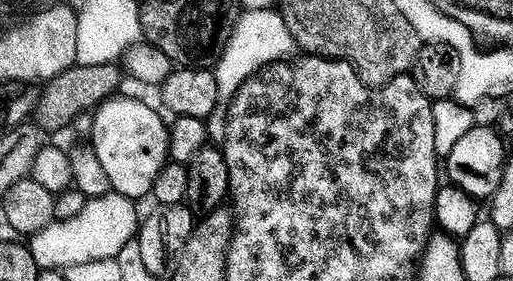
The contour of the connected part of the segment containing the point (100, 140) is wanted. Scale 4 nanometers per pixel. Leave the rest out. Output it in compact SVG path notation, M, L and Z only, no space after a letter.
M116 93L94 108L89 145L101 160L109 176L111 191L132 201L150 196L157 173L169 162L167 153L168 124L147 103Z

